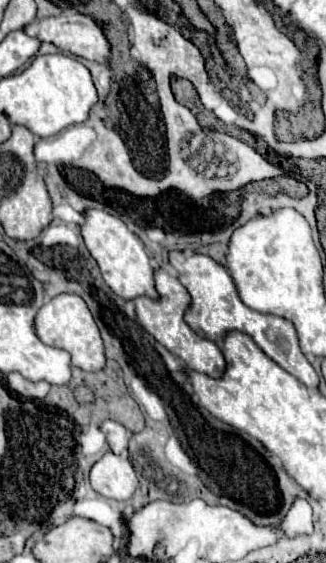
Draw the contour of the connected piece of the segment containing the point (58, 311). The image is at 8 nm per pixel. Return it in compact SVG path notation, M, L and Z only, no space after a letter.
M61 293L47 301L35 317L35 333L37 337L51 347L65 349L71 355L71 365L79 367L83 371L101 371L105 367L105 355L103 355L103 341L99 335L99 329L93 321L91 311L87 309L85 301L79 295L73 293Z

